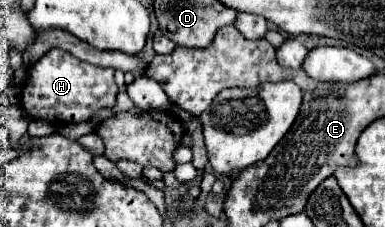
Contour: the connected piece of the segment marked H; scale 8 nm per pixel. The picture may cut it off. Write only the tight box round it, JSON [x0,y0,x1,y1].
[21,49,117,125]

